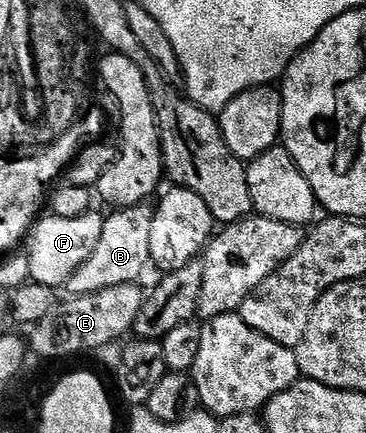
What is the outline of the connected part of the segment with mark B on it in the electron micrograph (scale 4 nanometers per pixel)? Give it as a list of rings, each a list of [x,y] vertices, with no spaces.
[[[150,203],[121,208],[110,213],[101,226],[101,239],[97,247],[77,270],[67,279],[65,292],[68,297],[88,296],[101,290],[109,290],[109,286],[136,283],[146,268],[151,264],[149,254],[149,237],[153,231],[154,207]]]

